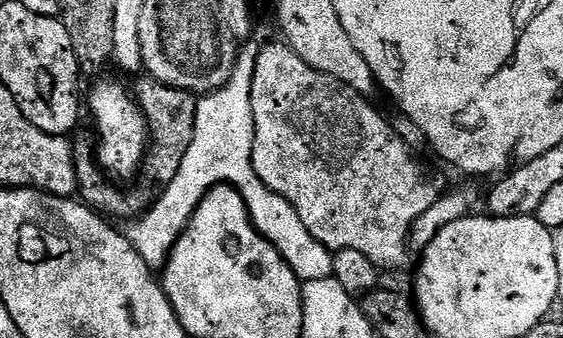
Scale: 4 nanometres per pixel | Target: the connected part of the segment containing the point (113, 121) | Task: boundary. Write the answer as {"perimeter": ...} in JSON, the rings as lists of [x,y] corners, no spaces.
{"perimeter":[[[101,82],[90,92],[89,98],[87,94],[87,106],[93,109],[93,122],[97,125],[95,149],[101,169],[113,180],[136,179],[149,148],[149,125],[130,87],[128,90],[121,82]]]}

